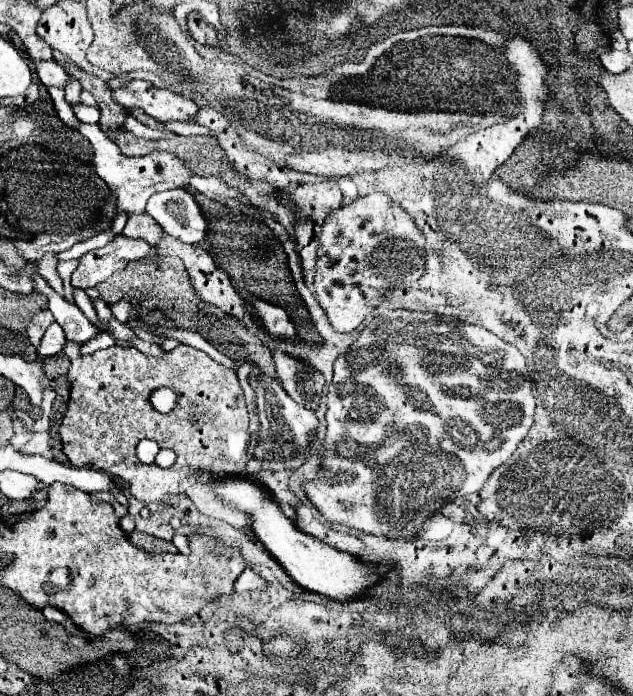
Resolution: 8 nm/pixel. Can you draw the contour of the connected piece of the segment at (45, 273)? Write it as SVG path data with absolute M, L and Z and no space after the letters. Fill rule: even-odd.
M46 253L38 263L40 263L40 275L46 279L46 283L48 283L58 295L64 297L64 285L62 285L62 279L60 279L58 271L56 271L56 265L58 265L56 255L54 255L54 253Z

